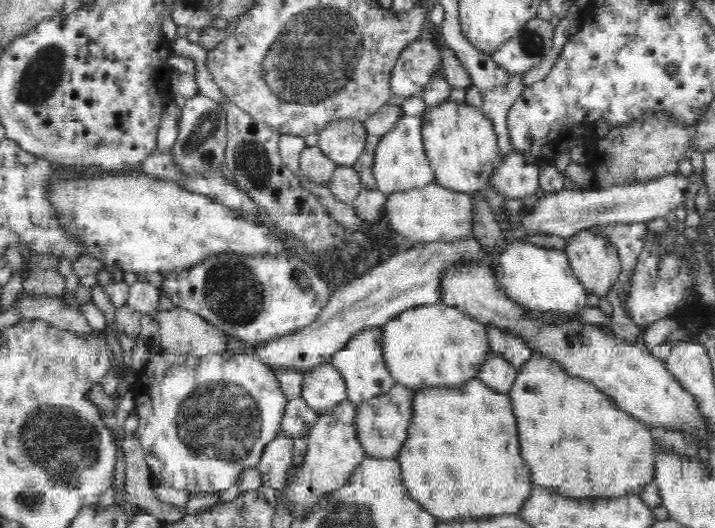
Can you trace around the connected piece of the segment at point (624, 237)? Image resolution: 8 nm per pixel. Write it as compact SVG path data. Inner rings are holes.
M643 222L592 224L584 228L584 231L590 231L592 235L604 237L606 242L616 249L623 266L623 271L616 282L617 286L626 282L628 272L634 268L636 256L642 250L647 229Z

